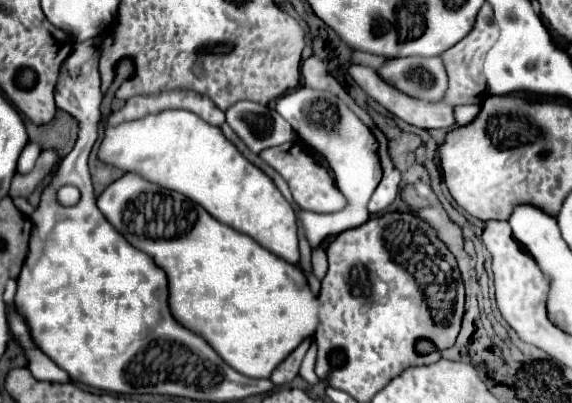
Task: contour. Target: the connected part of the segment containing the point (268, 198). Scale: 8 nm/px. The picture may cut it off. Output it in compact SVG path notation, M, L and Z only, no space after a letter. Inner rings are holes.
M165 109L155 115L145 115L143 119L123 121L113 127L107 125L97 157L113 167L123 169L125 173L141 175L147 181L159 183L167 189L175 189L187 195L189 199L205 207L215 219L253 237L261 247L283 257L287 263L299 261L297 223L295 223L295 211L291 209L291 205L283 199L283 195L279 195L279 189L271 183L267 175L263 175L263 171L259 171L253 163L243 159L243 155L239 155L235 145L227 141L227 137L219 131L219 127L205 123L195 113L183 111L183 109Z

